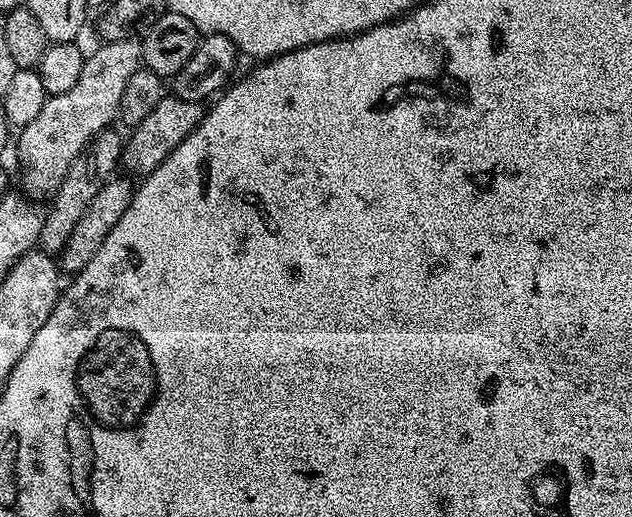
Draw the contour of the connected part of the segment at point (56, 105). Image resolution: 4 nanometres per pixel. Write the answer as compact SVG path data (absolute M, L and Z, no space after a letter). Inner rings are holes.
M138 40L129 41L109 41L100 44L100 49L95 54L88 56L83 62L81 79L69 91L61 91L61 95L48 97L45 107L41 107L39 114L33 118L33 123L29 123L24 129L18 130L19 136L19 165L23 168L22 190L26 196L32 199L43 199L54 194L59 188L59 184L65 179L65 171L73 167L73 159L85 151L88 143L112 124L111 120L118 118L121 107L121 95L124 94L125 85L129 82L129 77L141 68L143 59L143 46Z

